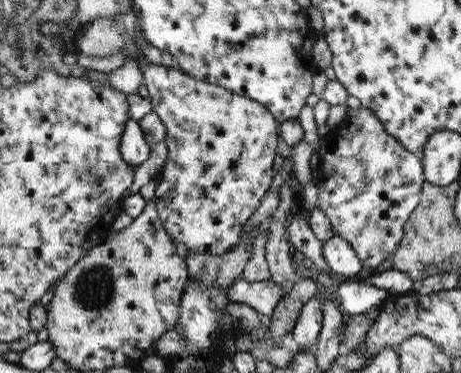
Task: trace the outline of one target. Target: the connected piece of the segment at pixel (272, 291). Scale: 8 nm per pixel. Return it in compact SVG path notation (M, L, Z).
M236 279L229 289L227 298L232 305L236 303L246 303L262 315L266 320L266 328L268 333L270 318L280 301L284 289L276 286L273 281L246 282L244 279Z

